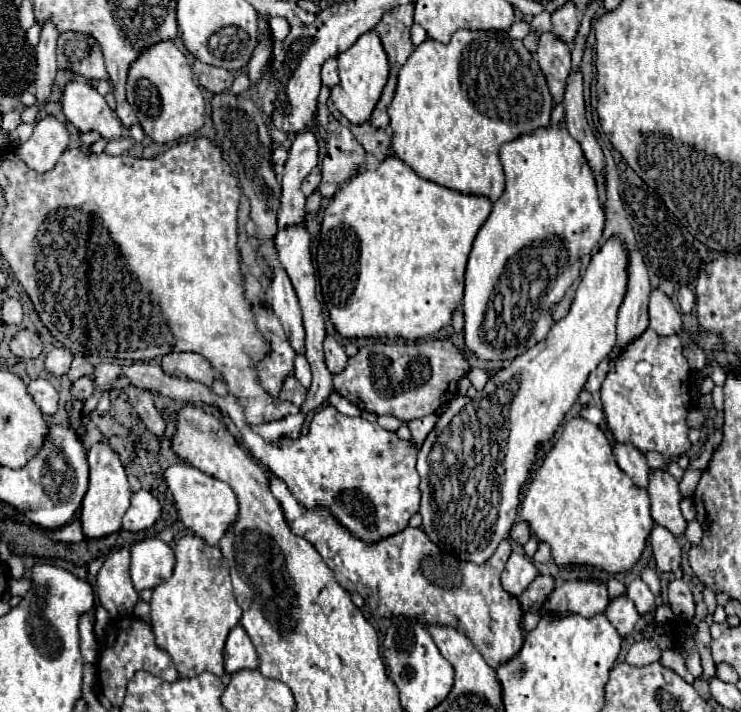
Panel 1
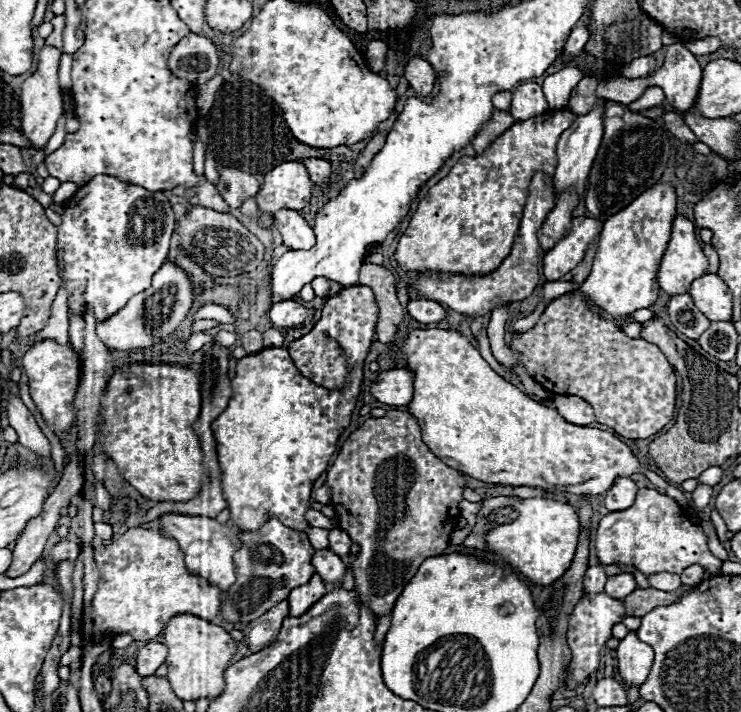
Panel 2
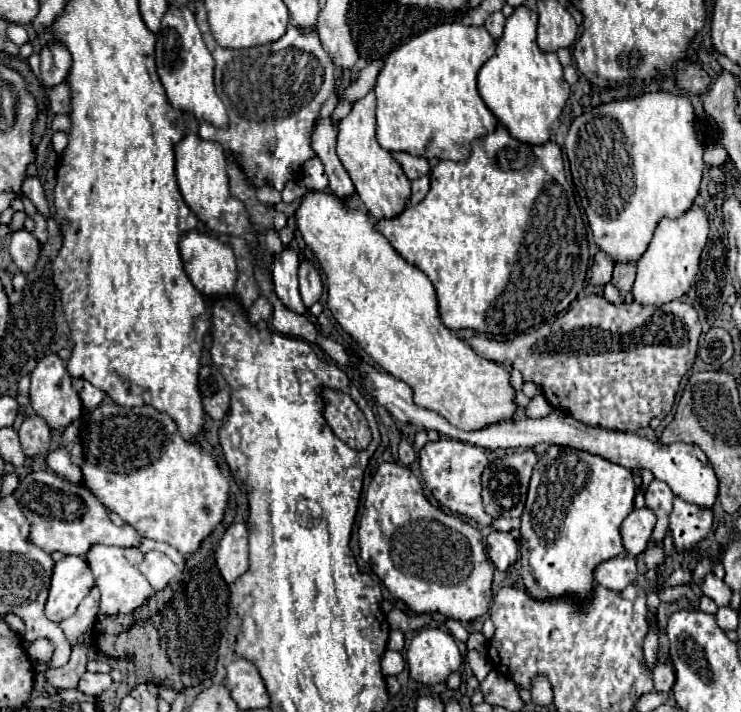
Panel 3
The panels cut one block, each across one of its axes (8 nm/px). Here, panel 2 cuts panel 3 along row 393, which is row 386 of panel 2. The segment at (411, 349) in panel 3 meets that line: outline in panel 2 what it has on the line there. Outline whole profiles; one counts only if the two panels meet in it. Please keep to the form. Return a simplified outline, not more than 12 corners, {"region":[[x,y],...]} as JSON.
{"region":[[412,330],[406,408],[450,468],[592,496],[638,472],[614,434],[506,382],[458,330]]}

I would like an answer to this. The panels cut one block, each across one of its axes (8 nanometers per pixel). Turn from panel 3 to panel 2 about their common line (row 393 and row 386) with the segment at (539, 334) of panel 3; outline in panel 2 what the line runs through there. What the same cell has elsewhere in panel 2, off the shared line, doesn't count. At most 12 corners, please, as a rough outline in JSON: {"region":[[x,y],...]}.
{"region":[[568,292],[508,344],[530,378],[630,440],[660,432],[676,374]]}

